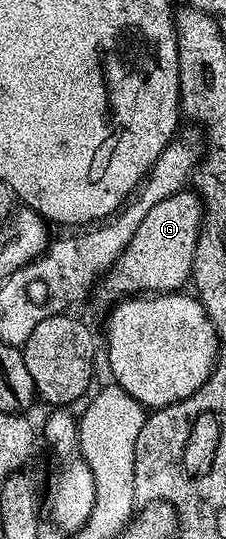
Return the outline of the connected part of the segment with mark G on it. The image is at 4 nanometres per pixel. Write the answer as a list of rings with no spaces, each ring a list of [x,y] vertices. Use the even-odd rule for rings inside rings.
[[[186,188],[159,200],[143,224],[135,230],[131,244],[119,256],[119,260],[100,279],[99,294],[108,304],[116,304],[130,296],[152,296],[168,294],[182,289],[190,281],[195,260],[195,248],[205,221],[205,207],[196,189]]]

